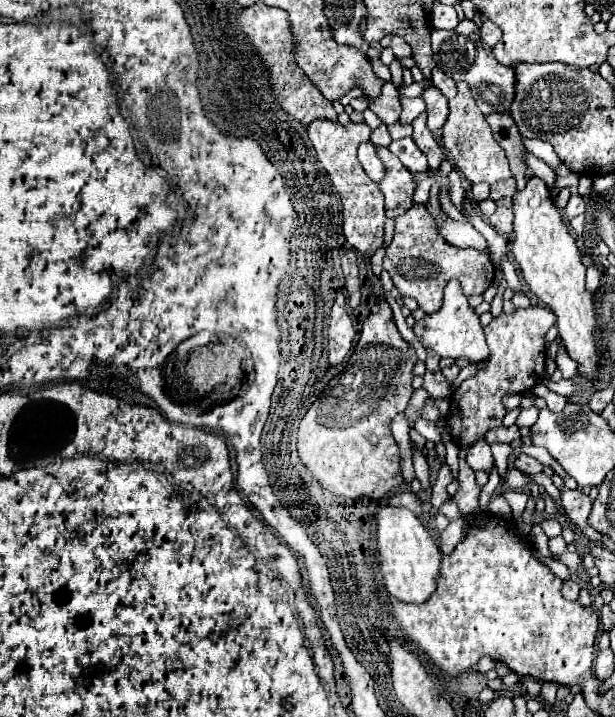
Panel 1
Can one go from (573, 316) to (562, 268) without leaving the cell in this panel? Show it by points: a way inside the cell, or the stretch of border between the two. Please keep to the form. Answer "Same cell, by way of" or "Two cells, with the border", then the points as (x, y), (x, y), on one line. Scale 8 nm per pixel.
Same cell, by way of (571, 292)

